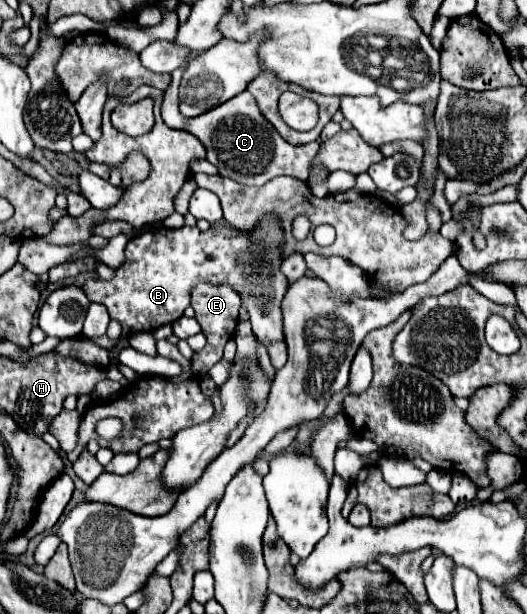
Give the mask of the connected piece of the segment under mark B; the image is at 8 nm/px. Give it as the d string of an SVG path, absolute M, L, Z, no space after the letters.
M266 219L250 235L228 227L210 227L208 231L200 231L198 227L160 227L128 241L126 261L114 269L112 281L86 281L82 289L90 301L106 305L110 317L120 321L124 333L118 347L124 347L128 337L136 331L154 331L180 319L190 305L190 289L196 283L226 283L242 297L250 313L252 331L268 349L274 341L284 341L280 303L286 295L288 281L280 273L280 245L282 229L274 219Z

